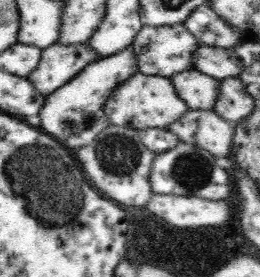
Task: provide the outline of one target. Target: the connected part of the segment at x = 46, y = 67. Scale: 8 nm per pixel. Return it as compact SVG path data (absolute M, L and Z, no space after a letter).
M55 43L42 49L39 64L27 79L39 93L49 96L61 85L67 84L85 66L95 61L95 58L95 51L86 43Z

